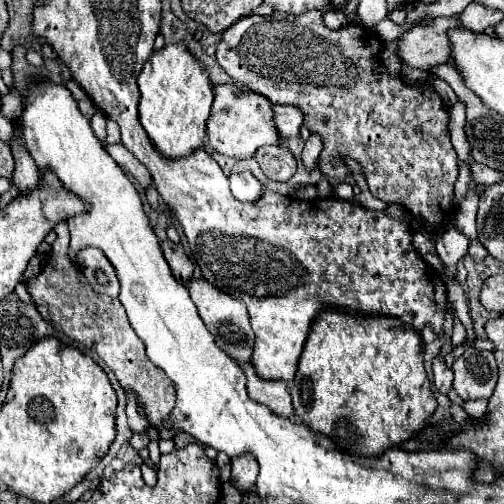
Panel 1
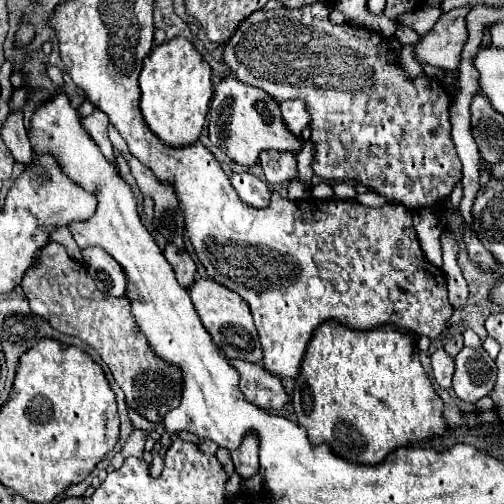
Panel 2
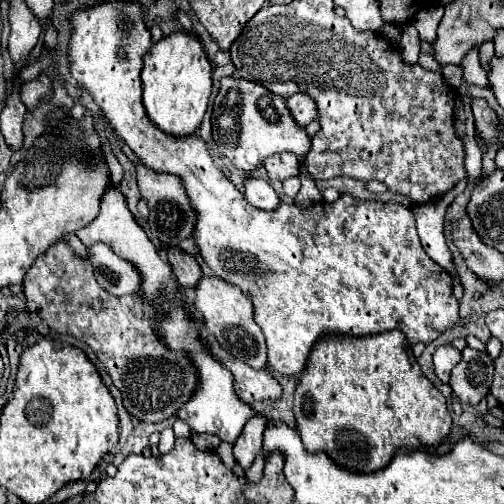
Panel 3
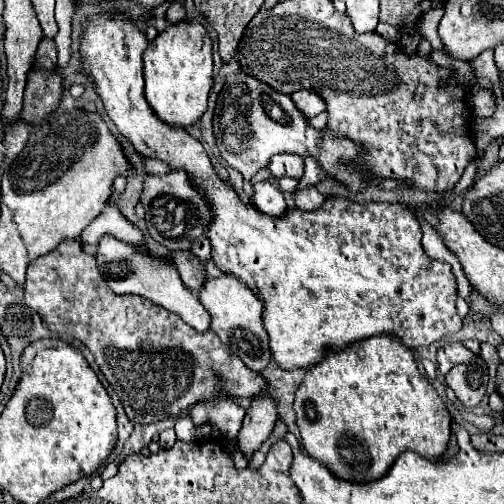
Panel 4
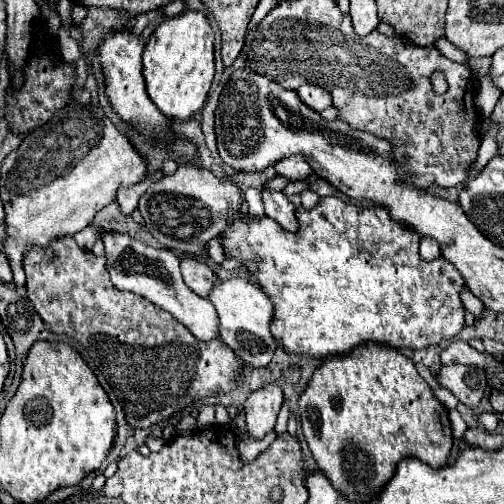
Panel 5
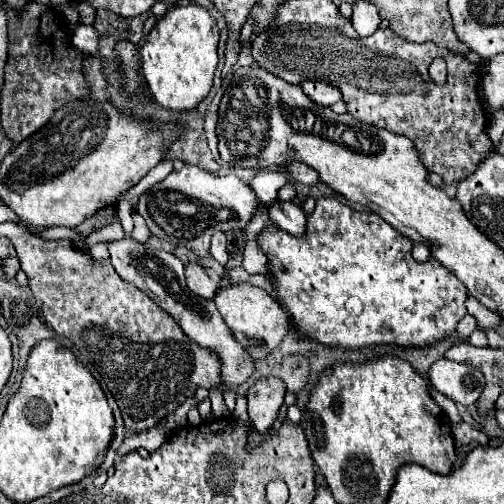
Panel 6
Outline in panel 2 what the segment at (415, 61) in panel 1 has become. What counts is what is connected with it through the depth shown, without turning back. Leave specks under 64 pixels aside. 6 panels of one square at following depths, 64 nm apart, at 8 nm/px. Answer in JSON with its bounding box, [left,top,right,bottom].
[412,6,470,70]

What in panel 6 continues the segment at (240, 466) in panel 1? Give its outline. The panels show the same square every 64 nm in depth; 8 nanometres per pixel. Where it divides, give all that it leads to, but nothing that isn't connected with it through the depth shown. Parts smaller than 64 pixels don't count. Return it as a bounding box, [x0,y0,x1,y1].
[248,378,286,432]

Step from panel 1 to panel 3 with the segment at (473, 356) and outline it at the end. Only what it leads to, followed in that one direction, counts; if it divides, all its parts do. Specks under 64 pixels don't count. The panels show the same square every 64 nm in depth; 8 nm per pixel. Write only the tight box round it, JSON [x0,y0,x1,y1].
[450,348,494,404]

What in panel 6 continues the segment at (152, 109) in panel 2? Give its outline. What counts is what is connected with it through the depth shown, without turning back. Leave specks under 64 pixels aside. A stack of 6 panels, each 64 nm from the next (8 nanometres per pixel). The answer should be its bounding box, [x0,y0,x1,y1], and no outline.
[140,4,220,112]

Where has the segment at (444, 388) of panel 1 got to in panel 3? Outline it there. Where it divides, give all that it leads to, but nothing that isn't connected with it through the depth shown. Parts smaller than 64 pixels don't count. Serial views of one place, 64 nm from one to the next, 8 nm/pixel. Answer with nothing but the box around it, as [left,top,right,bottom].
[434,346,460,384]

